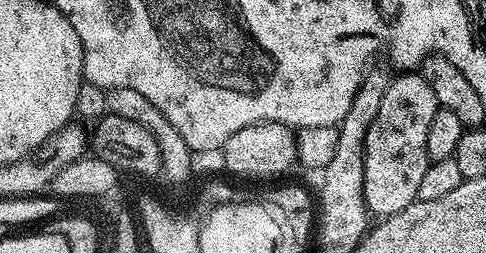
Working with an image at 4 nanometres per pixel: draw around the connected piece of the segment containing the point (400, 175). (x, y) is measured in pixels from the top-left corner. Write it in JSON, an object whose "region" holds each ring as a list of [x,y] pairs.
{"region":[[[400,73],[391,80],[382,97],[382,109],[374,117],[374,125],[364,135],[364,182],[362,202],[376,217],[402,213],[406,205],[416,202],[418,184],[426,174],[429,157],[426,153],[426,137],[430,133],[430,121],[441,107],[434,97],[434,89],[426,85],[419,73]]]}

